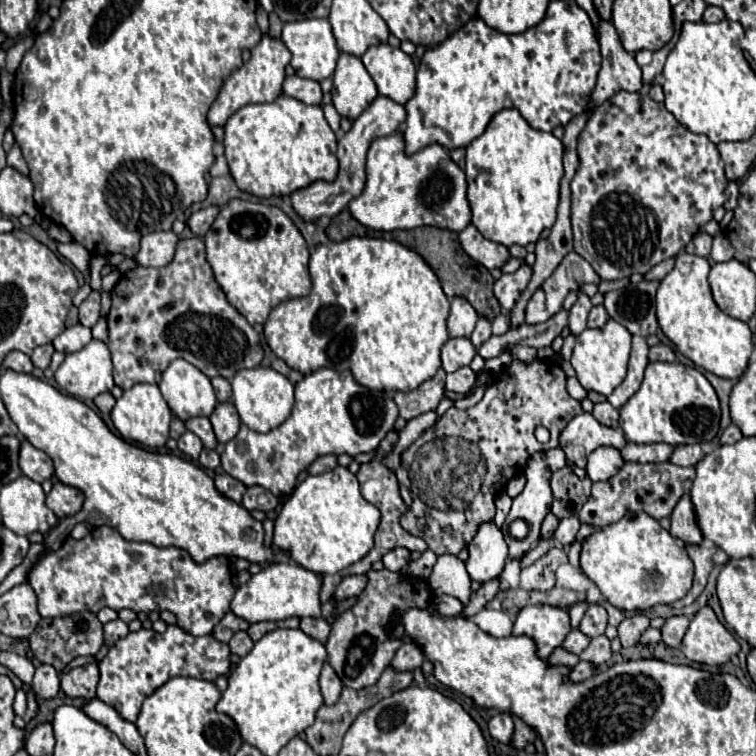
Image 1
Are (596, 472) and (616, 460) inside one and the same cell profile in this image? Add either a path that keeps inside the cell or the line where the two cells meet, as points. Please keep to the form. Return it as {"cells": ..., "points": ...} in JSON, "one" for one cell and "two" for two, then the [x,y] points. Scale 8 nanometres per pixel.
{"cells":"one","points":[[604,464]]}

